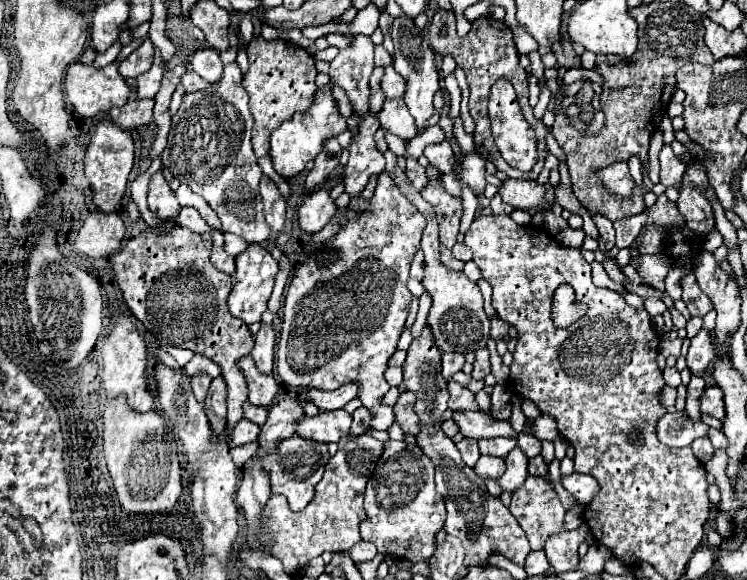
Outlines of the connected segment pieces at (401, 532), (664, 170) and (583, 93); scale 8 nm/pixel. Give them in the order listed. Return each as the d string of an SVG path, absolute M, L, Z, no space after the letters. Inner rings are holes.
M386 442L384 454L366 484L364 508L368 520L360 524L362 540L376 544L380 554L392 554L410 562L424 562L434 550L434 536L446 520L444 500L434 490L434 464L418 446Z
M664 146L660 152L660 182L664 186L674 186L676 190L680 190L684 172L686 164L674 156L670 146Z
M584 82L584 88L582 88L582 90L580 90L580 94L576 96L576 98L578 98L578 102L576 102L576 104L584 110L584 112L582 112L582 116L580 116L580 120L586 120L586 122L590 122L590 120L592 120L592 112L594 112L594 108L590 106L592 96L594 96L594 92L592 92L590 82Z

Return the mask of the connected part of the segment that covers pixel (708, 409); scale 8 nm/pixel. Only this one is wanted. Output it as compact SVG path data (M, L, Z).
M706 388L702 398L700 398L700 410L718 418L718 420L724 420L726 412L724 412L724 396L722 396L722 390L720 388Z

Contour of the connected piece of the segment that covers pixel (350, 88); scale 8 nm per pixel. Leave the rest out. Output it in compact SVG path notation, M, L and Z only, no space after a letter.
M348 34L352 44L330 62L330 78L346 90L348 100L352 102L352 116L346 120L352 136L356 136L358 120L368 112L368 78L374 70L374 44L370 36Z

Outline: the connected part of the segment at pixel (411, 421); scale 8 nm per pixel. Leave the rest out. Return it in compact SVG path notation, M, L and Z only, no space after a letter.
M404 392L404 394L400 394L400 398L394 406L394 414L396 414L396 420L400 422L400 426L406 434L418 436L422 426L420 426L420 420L418 420L416 412L414 412L414 404L416 404L416 394Z

